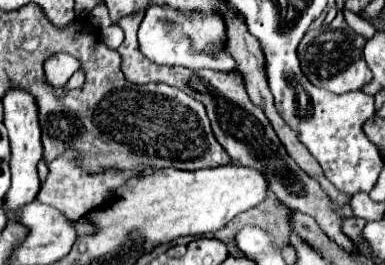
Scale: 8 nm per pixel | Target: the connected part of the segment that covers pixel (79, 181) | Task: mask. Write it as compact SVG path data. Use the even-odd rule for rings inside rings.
M68 150L68 154L56 158L48 166L50 168L50 174L48 174L48 178L44 180L44 184L42 184L40 192L38 192L38 200L42 204L54 206L56 210L60 210L70 220L80 220L90 210L100 208L104 204L104 200L106 200L108 190L124 184L126 178L138 174L134 170L106 170L102 174L90 174L90 172L86 172L82 166L78 166L74 162L74 156L76 156L76 152L74 150Z

